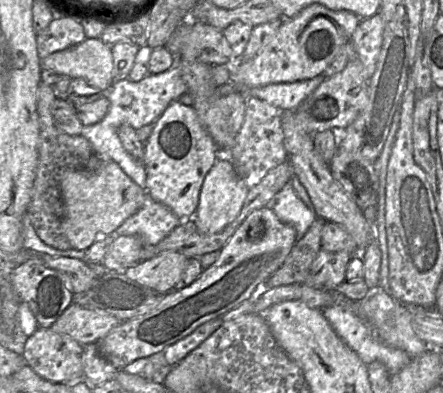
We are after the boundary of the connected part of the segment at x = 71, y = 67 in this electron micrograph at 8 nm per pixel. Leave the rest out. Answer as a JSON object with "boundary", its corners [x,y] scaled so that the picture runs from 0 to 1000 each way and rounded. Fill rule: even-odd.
{"boundary":[[[194,97],[176,115],[122,132],[93,153],[93,170],[133,193],[187,198],[226,229],[246,226],[260,209],[251,117],[228,97]]]}

